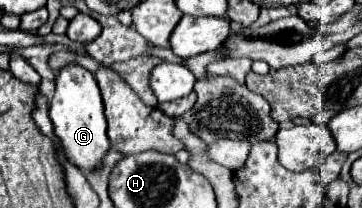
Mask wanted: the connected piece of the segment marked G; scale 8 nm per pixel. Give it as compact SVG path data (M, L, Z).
M77 63L65 65L55 79L55 93L49 101L49 117L55 127L55 135L61 141L61 149L67 159L83 171L91 171L99 167L101 157L109 149L107 139L107 123L103 115L103 101L93 73Z

